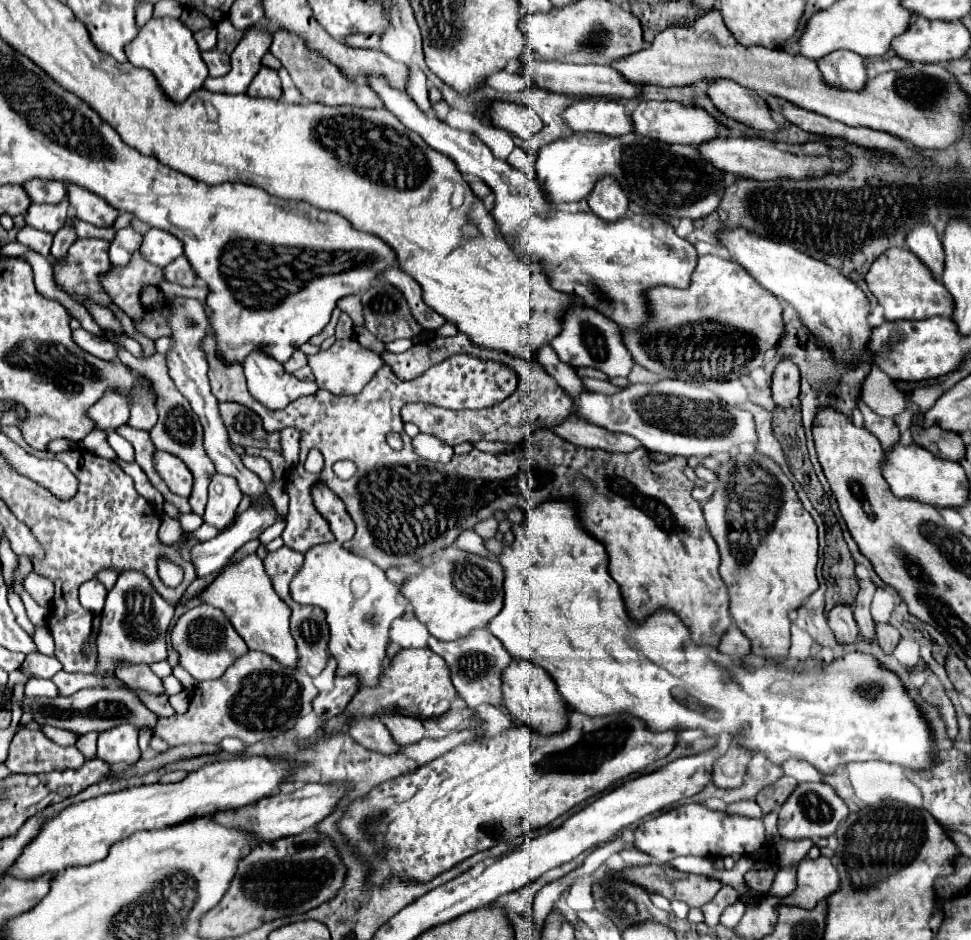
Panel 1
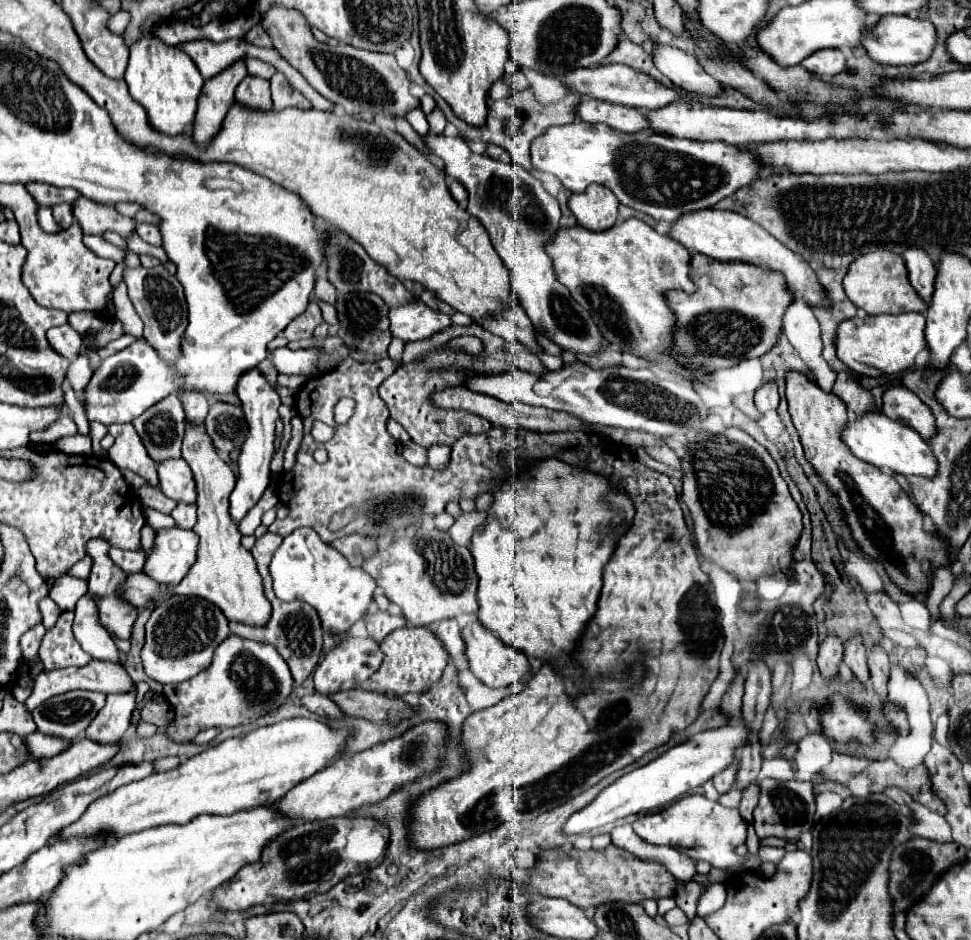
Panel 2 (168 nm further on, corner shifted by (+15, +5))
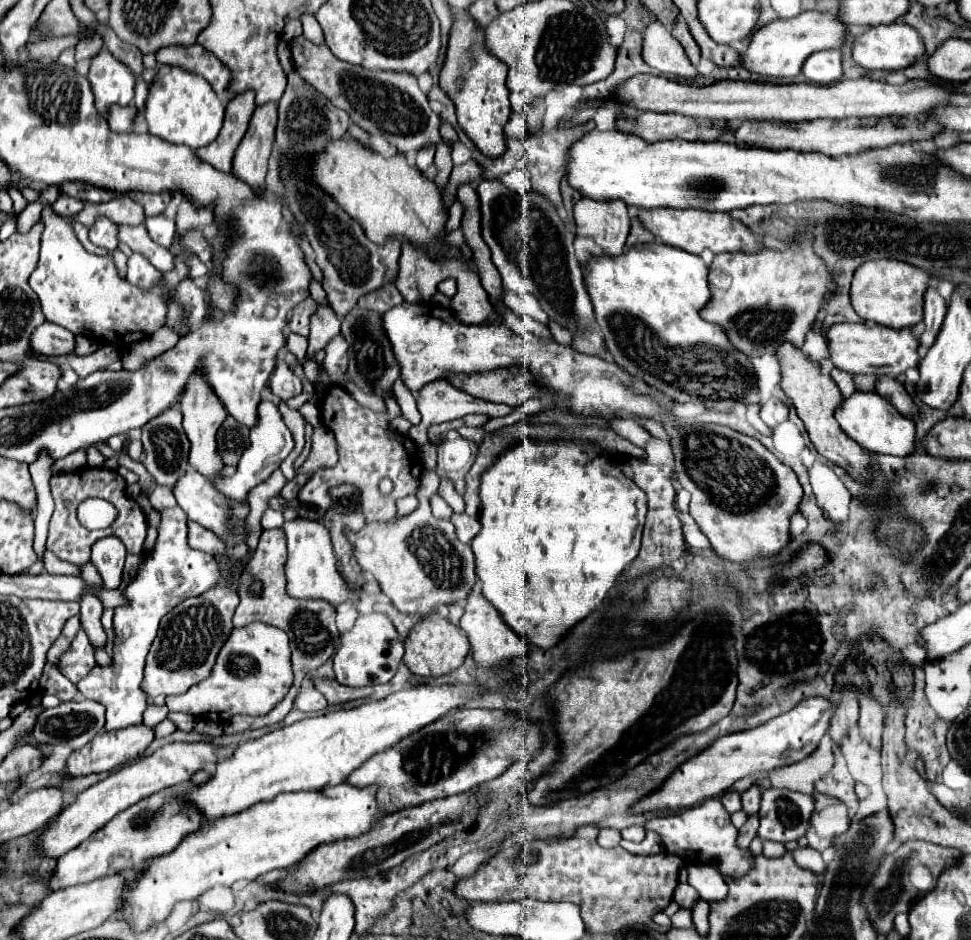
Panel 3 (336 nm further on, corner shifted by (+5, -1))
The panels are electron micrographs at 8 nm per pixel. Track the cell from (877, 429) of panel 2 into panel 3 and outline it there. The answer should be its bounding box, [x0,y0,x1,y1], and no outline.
[835,391,915,457]

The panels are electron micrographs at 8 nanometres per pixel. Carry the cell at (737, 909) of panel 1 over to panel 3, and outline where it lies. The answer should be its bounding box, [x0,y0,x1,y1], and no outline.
[687,863,727,903]

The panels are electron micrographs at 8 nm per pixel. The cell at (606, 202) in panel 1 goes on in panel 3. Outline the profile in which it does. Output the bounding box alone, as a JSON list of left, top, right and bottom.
[573,199,629,255]

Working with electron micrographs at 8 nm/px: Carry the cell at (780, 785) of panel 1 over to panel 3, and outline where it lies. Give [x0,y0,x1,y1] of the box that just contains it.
[737,813,759,847]

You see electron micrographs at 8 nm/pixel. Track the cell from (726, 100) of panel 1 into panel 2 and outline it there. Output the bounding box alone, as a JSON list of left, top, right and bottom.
[645,39,721,97]

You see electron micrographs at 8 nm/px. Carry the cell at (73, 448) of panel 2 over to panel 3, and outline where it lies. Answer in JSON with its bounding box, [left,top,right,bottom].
[53,449,87,473]

